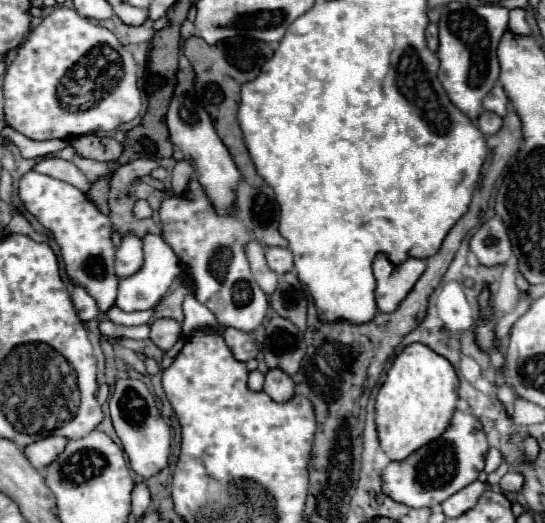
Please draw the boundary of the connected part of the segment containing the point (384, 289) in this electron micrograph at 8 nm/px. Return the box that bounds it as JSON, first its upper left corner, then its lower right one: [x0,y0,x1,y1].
[373,256,425,312]

